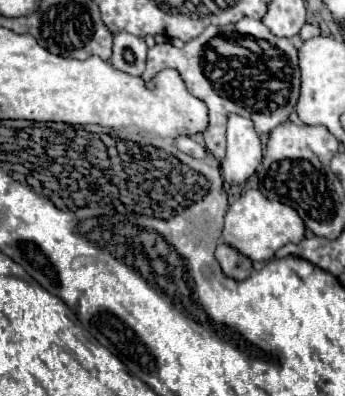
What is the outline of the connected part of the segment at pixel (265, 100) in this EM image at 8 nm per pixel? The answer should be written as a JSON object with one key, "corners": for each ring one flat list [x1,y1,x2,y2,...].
{"corners":[[243,18,237,28,233,26,233,32,241,34,239,44,233,44,233,42,221,38,219,34,223,34,223,32,227,32,227,30,223,30,219,26,207,26,195,40,187,42,183,48,175,48,169,42,155,44,153,48,149,48,147,70,143,74,143,78,149,80,163,68,175,68,183,76,187,90,209,106,209,128,203,132,203,140,205,140,205,148,219,160,225,156,225,118,227,118,227,114,233,114,233,112,243,114,255,122,255,130,261,136,269,134,277,124,285,122,289,112,295,108,295,102,299,98,299,82,301,82,295,46,287,38,273,36,261,20]]}

